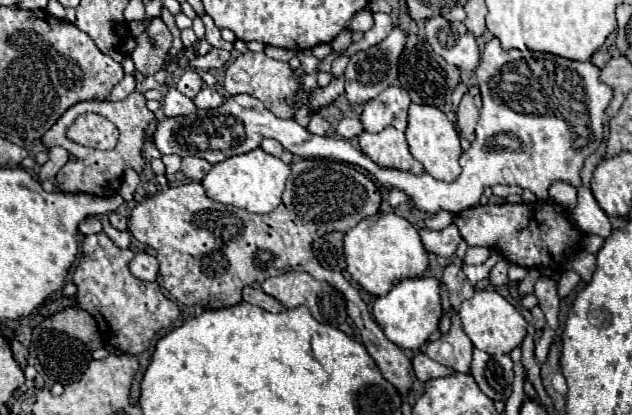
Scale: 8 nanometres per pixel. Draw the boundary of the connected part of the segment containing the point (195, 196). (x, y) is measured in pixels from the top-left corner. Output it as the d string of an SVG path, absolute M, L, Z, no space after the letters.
M302 159L292 163L280 205L266 215L214 203L200 183L186 183L146 195L144 201L132 209L128 227L140 243L156 251L164 289L184 305L200 305L202 309L238 305L246 285L254 281L262 283L268 275L276 275L276 269L284 267L310 273L334 285L344 293L348 315L360 329L362 343L380 367L384 379L406 395L412 387L410 359L386 339L384 331L372 321L366 303L344 275L324 269L312 257L312 241L316 237L332 231L346 233L364 217L378 213L380 203L382 195L378 185L354 165L332 159Z

